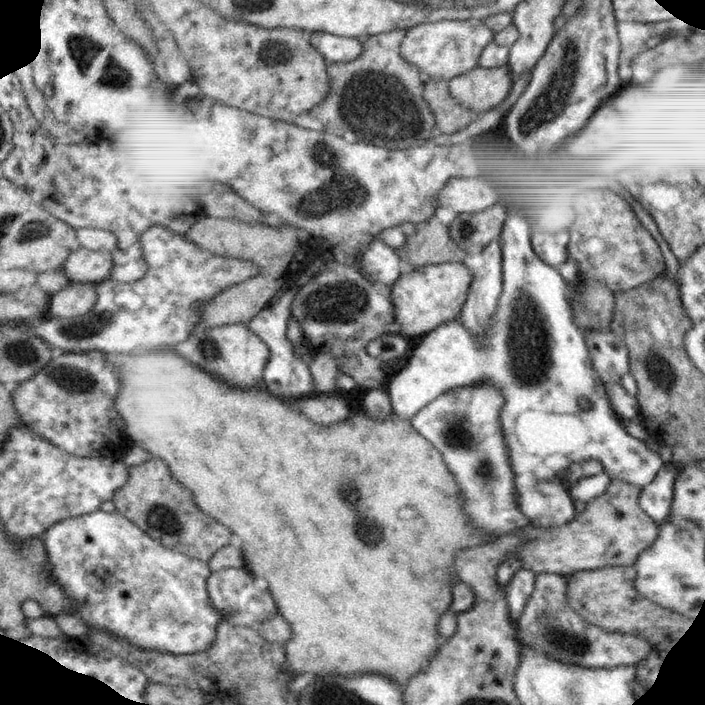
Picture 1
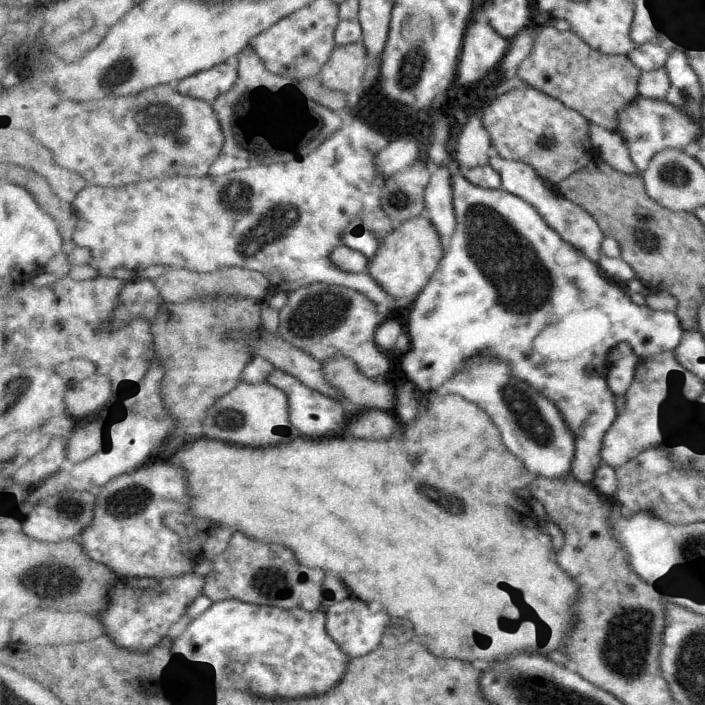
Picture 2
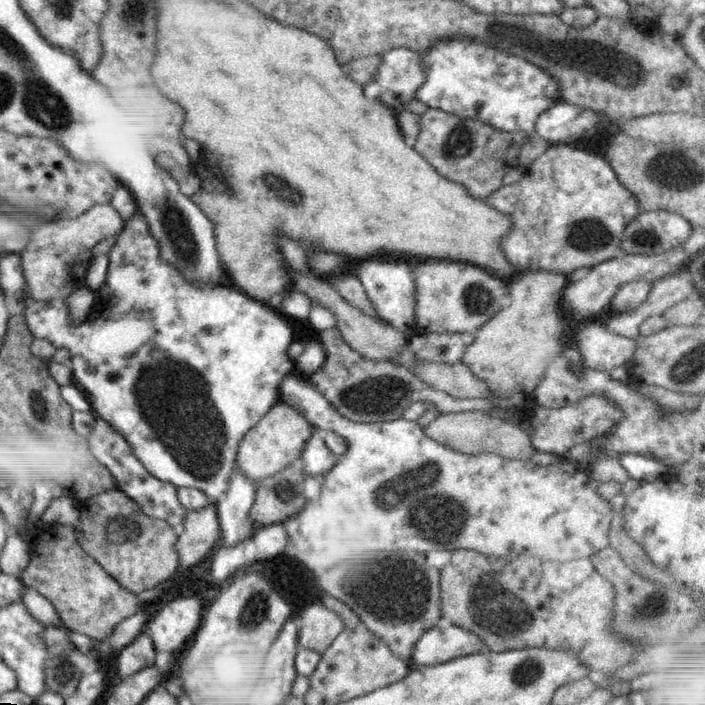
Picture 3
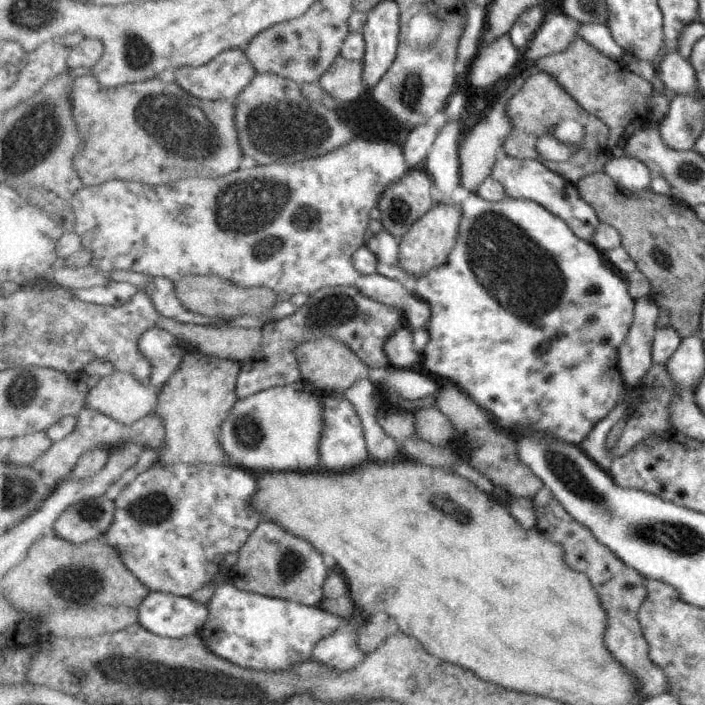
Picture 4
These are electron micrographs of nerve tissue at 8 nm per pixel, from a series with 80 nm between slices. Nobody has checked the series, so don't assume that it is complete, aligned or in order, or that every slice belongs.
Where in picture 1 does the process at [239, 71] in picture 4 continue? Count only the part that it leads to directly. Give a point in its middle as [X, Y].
[334, 49]

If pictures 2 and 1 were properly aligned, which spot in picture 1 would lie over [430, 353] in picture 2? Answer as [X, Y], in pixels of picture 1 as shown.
[421, 388]

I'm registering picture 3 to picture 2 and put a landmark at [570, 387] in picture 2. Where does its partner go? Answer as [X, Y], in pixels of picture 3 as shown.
[143, 284]

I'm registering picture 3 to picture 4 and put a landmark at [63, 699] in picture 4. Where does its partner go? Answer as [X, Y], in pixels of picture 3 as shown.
[693, 56]

